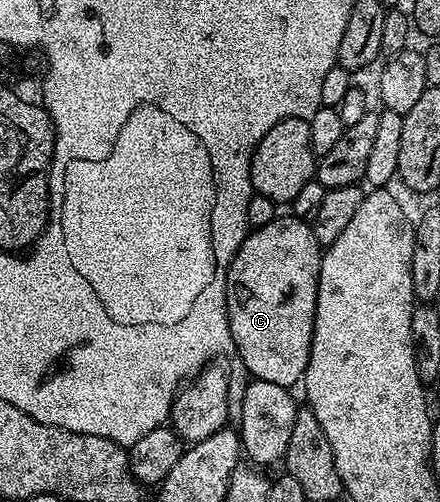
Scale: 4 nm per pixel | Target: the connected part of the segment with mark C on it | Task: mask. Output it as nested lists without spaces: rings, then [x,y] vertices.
[[[278,215],[275,216],[272,223],[268,223],[259,229],[250,229],[242,241],[242,246],[236,251],[226,276],[226,314],[228,315],[228,323],[232,331],[236,357],[242,360],[242,365],[251,373],[251,378],[283,387],[291,387],[290,385],[296,384],[297,381],[299,384],[305,378],[312,339],[314,338],[314,316],[316,315],[316,303],[318,302],[318,280],[320,279],[323,252],[323,246],[319,245],[314,234],[313,224],[308,221],[301,221],[299,217],[293,215],[287,215],[287,217]]]

